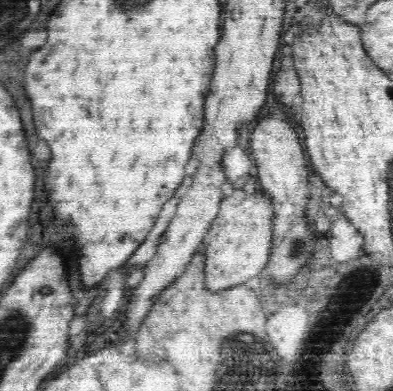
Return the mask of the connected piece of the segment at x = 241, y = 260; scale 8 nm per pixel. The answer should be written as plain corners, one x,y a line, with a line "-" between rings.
243,189
232,192
219,206
217,218
204,238
205,284
212,291
248,282
267,266
273,246
273,200
264,191
246,196

